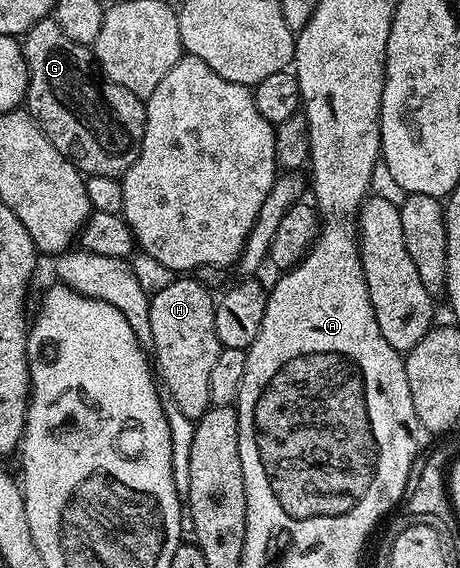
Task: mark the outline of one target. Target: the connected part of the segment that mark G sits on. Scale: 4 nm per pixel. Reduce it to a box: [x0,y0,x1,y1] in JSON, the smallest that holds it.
[21,16,147,178]

